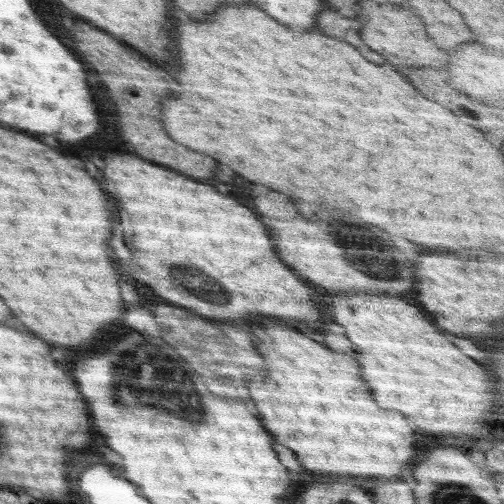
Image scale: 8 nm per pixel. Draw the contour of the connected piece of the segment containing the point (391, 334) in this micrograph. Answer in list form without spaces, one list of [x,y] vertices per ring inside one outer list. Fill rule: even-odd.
[[[328,294],[326,302],[332,304],[332,320],[344,326],[350,342],[360,348],[356,360],[360,360],[362,376],[374,390],[376,402],[386,410],[402,412],[416,434],[420,434],[422,428],[442,436],[474,436],[484,428],[492,428],[492,422],[484,418],[496,410],[496,406],[492,406],[496,402],[496,388],[488,376],[491,373],[484,370],[486,366],[470,360],[452,342],[448,342],[416,306],[410,306],[400,298],[372,294]]]

